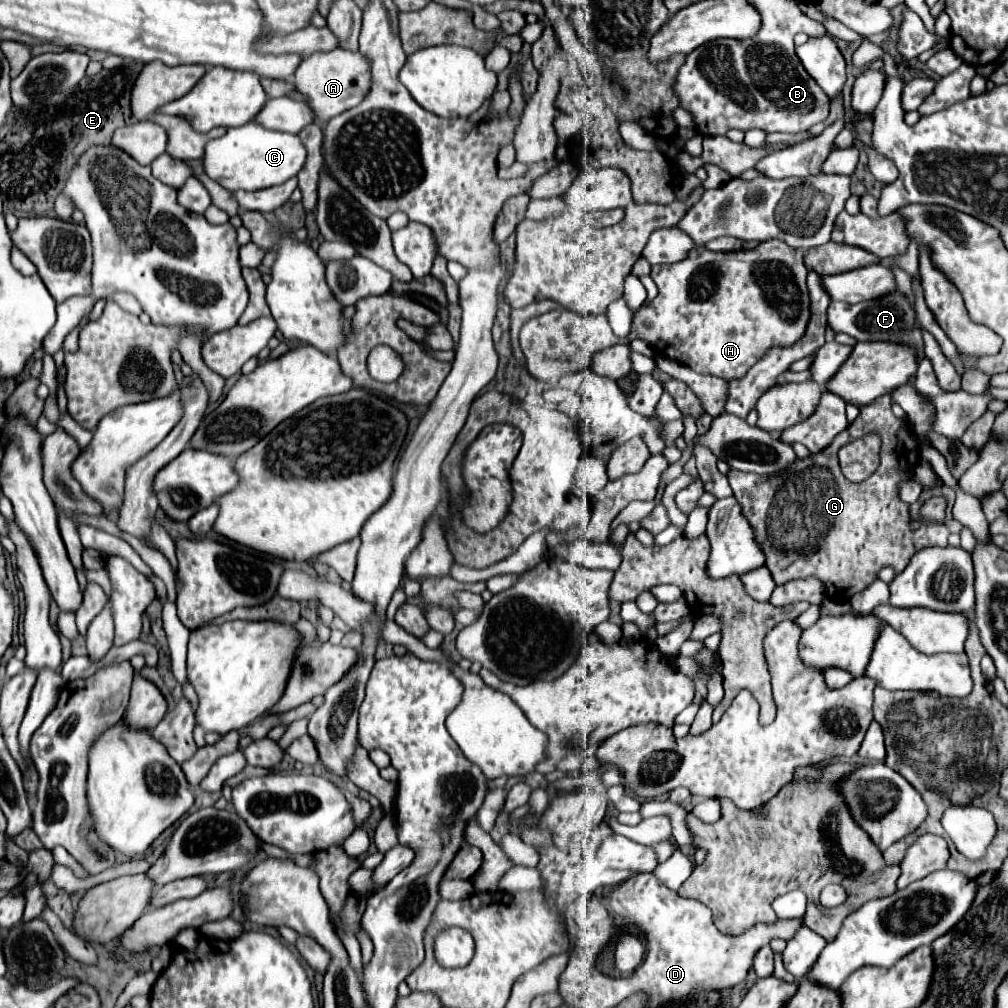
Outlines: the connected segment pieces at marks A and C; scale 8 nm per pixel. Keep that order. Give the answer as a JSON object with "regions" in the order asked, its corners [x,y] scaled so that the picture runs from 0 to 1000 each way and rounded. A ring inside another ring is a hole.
{"regions":[[[[329,49],[325,53],[312,53],[300,59],[300,63],[292,70],[292,86],[304,96],[304,102],[312,112],[312,120],[315,122],[325,122],[331,114],[355,104],[357,98],[363,96],[365,84],[365,61],[357,51],[349,53],[343,49]]],[[[248,120],[240,126],[226,128],[224,134],[204,142],[202,170],[208,178],[218,182],[228,191],[234,191],[236,188],[256,189],[278,184],[284,178],[292,176],[300,168],[302,158],[304,158],[304,148],[294,134],[268,130]]]]}

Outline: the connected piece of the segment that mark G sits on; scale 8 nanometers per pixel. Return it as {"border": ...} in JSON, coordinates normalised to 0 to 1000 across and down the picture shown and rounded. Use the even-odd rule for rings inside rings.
{"border":[[[883,390],[871,394],[863,404],[853,406],[849,418],[841,422],[841,426],[837,426],[823,443],[810,449],[808,455],[790,455],[790,459],[772,473],[748,475],[748,471],[732,465],[722,467],[728,493],[758,543],[760,559],[770,578],[810,570],[819,580],[823,594],[841,596],[847,588],[859,584],[871,572],[869,568],[875,563],[885,563],[891,568],[901,563],[903,553],[909,547],[940,541],[942,527],[938,521],[914,520],[913,524],[903,525],[901,499],[893,497],[891,479],[899,477],[907,463],[907,443],[911,459],[913,439],[901,420],[887,414],[883,404]],[[863,428],[869,428],[875,434],[877,447],[873,451],[873,461],[861,475],[845,479],[833,467],[831,445]],[[770,503],[772,517],[766,517]]]}

